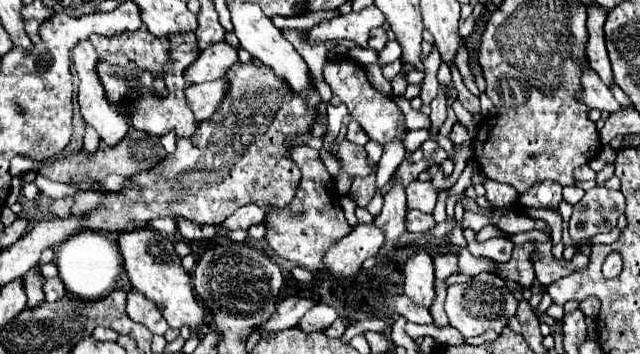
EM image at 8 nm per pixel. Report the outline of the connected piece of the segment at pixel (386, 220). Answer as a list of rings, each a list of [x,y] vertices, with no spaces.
[[[395,183],[391,191],[385,195],[383,211],[379,217],[375,217],[375,225],[383,229],[385,233],[385,245],[381,249],[381,257],[385,259],[389,253],[393,253],[395,241],[401,237],[405,231],[403,225],[403,213],[407,211],[407,201],[405,201],[405,187],[401,183]]]

